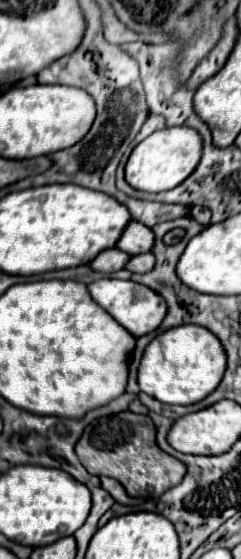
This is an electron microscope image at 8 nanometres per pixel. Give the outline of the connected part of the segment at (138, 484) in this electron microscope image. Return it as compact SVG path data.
M121 411L117 415L93 421L89 427L85 427L75 451L81 465L91 475L107 475L117 479L131 497L161 497L161 493L179 485L187 471L185 463L159 449L153 421L147 415L137 415L131 411Z

